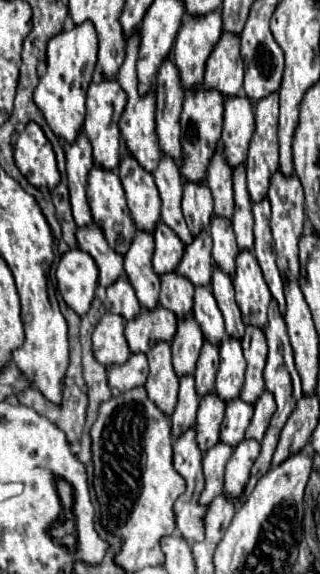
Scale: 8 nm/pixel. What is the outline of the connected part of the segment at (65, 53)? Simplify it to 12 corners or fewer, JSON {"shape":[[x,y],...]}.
{"shape":[[91,21],[51,37],[35,103],[73,143],[97,65]]}

